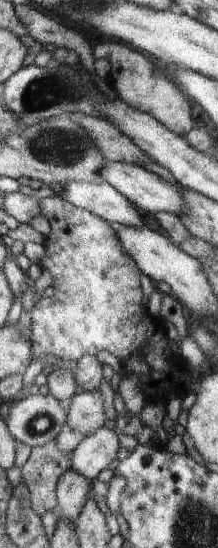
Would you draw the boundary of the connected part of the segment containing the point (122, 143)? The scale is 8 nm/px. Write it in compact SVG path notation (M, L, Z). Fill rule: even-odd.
M76 112L69 116L93 136L106 161L130 163L144 168L146 164L155 162L110 121Z

